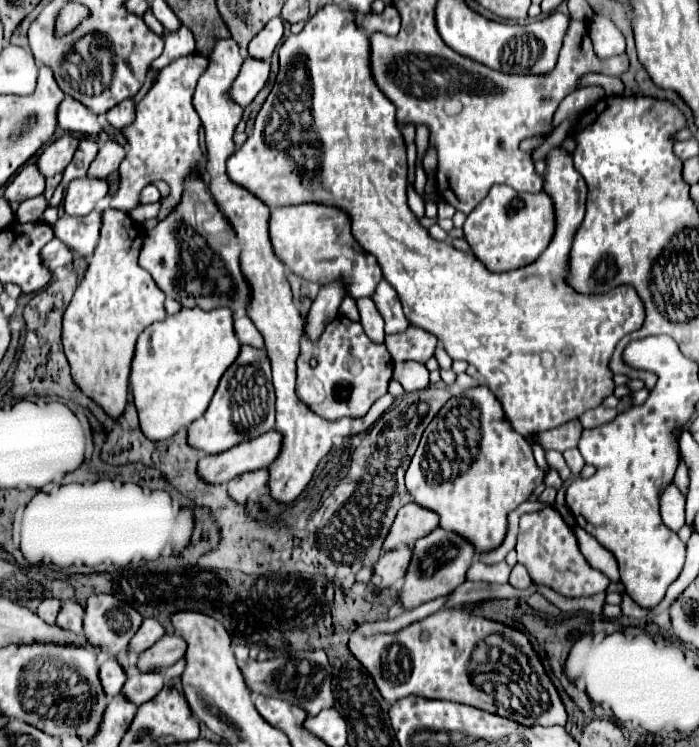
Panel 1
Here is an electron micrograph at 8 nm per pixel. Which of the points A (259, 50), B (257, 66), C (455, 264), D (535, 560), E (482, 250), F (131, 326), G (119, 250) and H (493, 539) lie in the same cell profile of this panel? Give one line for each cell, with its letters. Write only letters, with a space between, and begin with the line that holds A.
A
B
C
D
E
F G
H

